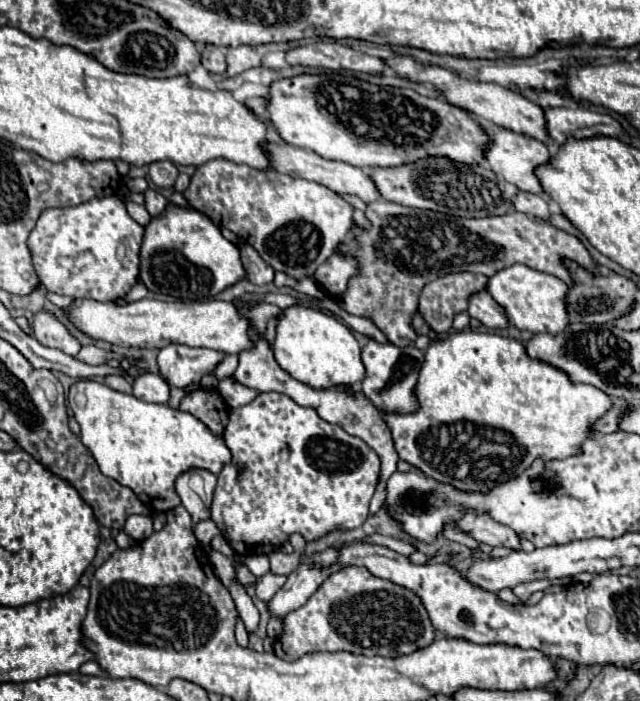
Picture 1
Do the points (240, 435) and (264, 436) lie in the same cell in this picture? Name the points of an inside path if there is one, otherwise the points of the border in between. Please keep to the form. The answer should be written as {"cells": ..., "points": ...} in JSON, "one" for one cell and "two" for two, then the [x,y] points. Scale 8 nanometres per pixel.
{"cells":"one","points":[[253,439]]}

